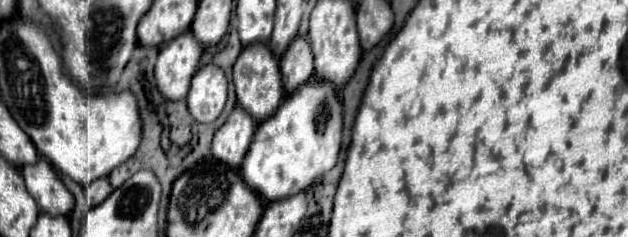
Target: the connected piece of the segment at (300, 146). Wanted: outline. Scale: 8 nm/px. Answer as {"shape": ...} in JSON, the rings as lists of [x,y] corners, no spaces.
{"shape":[[[310,79],[294,93],[286,95],[282,105],[266,121],[258,123],[254,139],[242,161],[244,181],[264,199],[276,201],[290,193],[306,191],[318,177],[336,165],[342,143],[342,103],[332,83]]]}

